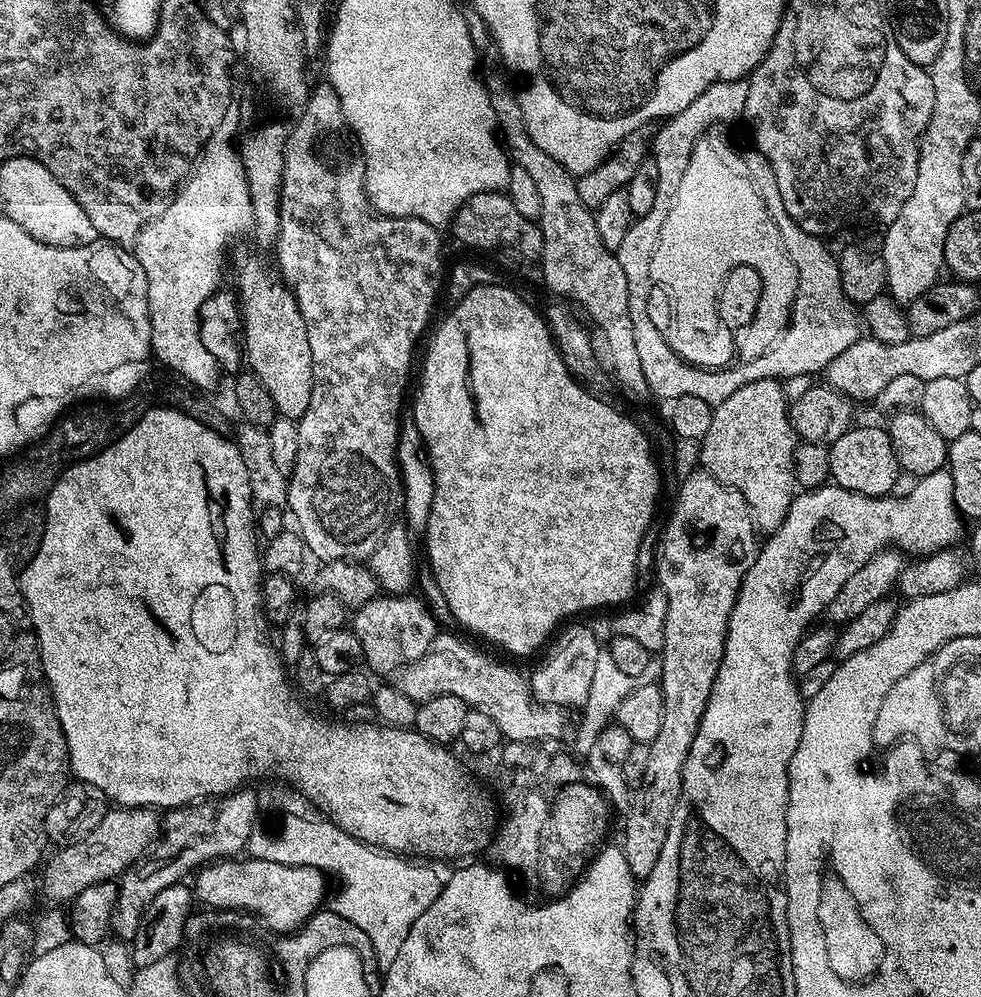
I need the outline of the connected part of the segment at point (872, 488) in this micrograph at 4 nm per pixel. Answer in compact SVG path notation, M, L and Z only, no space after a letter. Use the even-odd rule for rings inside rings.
M853 426L848 432L842 434L837 441L834 441L828 448L830 454L830 480L835 487L845 488L854 494L863 496L884 496L893 491L896 479L902 476L902 469L898 458L894 454L894 442L890 442L890 434L887 427L880 428L859 428Z

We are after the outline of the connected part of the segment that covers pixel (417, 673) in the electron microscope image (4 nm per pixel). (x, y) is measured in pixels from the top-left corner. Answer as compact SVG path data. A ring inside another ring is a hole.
M444 630L432 640L427 653L418 658L413 664L406 664L403 668L396 669L394 673L394 686L406 694L406 698L415 700L429 700L438 694L454 694L454 698L462 698L472 708L481 708L494 722L498 722L498 730L505 741L523 740L527 742L539 742L543 736L560 736L564 732L565 709L553 704L540 704L532 696L532 685L529 677L524 676L516 668L511 668L508 664L503 664L500 660L495 660L492 656L487 656L484 652L479 652L472 644L467 644L464 640L459 640L454 633Z

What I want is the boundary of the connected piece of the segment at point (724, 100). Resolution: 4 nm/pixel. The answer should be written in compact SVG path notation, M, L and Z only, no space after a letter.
M747 79L720 80L717 84L711 84L702 94L698 94L698 98L694 98L694 102L686 106L686 110L665 119L659 125L656 139L652 141L650 149L651 155L658 162L658 184L677 184L696 133L700 132L700 128L707 128L710 122L727 121L728 112L743 113L747 93Z

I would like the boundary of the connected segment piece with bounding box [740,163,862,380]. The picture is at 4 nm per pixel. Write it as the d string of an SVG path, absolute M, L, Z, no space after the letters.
M761 163L759 167L754 172L756 193L762 198L774 226L778 226L782 246L798 270L798 286L792 303L792 332L784 336L784 344L780 344L776 352L768 352L764 360L756 360L756 364L740 368L740 372L762 372L760 380L808 376L811 372L823 373L829 362L842 354L842 350L854 346L854 342L861 339L862 316L857 305L842 290L840 265L834 252L832 256L821 237L802 230L802 226L798 226L798 222L786 214L786 206L782 206L782 194L778 194L778 178L774 178L774 170L766 163Z

